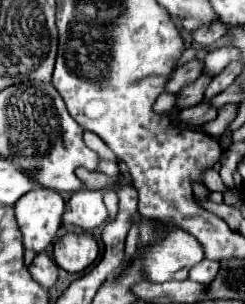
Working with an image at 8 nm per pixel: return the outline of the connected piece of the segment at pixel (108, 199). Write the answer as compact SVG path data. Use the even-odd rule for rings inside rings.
M107 189L103 192L103 200L109 212L109 219L113 220L117 216L118 211L118 196L115 190Z

